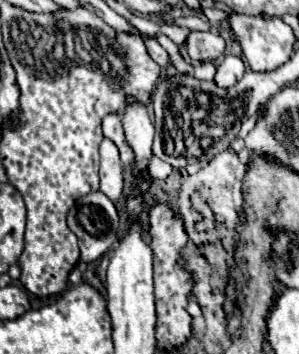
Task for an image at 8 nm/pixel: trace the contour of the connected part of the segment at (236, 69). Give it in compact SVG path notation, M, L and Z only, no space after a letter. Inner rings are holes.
M228 55L228 57L224 57L224 61L220 61L214 81L216 81L216 85L228 87L228 85L234 85L242 75L244 75L242 59L236 55Z

